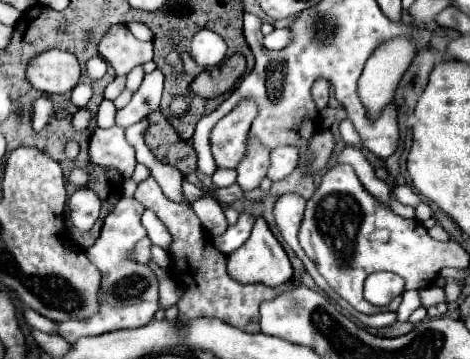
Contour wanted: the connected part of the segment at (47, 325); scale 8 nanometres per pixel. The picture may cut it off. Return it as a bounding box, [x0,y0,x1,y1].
[23,309,55,335]

